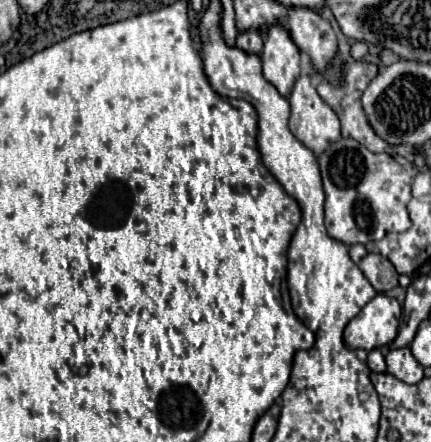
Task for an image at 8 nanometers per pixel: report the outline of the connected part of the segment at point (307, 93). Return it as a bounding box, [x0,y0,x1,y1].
[288,76,340,156]

